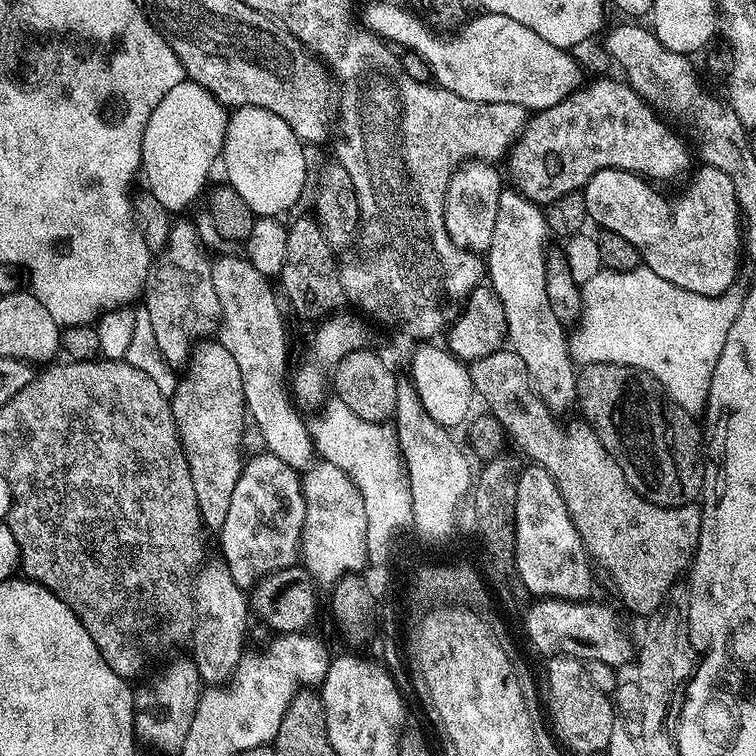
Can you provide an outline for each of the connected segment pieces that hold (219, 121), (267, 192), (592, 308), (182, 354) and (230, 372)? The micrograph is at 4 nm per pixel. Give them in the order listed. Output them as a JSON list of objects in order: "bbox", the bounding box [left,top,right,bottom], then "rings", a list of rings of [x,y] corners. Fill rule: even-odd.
[{"bbox":[140,78,226,214],"rings":[[[185,78],[154,106],[142,138],[140,172],[148,175],[147,191],[162,202],[168,211],[179,214],[200,196],[208,184],[212,163],[220,156],[226,109],[202,86]]]},{"bbox":[224,106,306,217],"rings":[[[258,106],[237,108],[231,113],[228,129],[224,132],[224,172],[228,175],[227,187],[235,190],[250,206],[257,217],[279,217],[279,212],[292,208],[301,203],[304,183],[306,182],[306,163],[303,158],[304,144],[296,137],[294,130],[286,126],[278,114],[270,114],[270,110],[262,110]]]},{"bbox":[570,266,745,414],"rings":[[[643,266],[632,268],[629,272],[608,271],[594,274],[594,278],[582,286],[584,310],[578,326],[580,333],[573,335],[570,340],[573,361],[580,366],[610,362],[639,368],[641,372],[653,376],[663,386],[668,399],[679,408],[693,414],[703,413],[708,407],[708,391],[710,378],[714,378],[714,366],[718,366],[718,358],[726,346],[726,334],[730,334],[730,328],[734,326],[738,310],[742,310],[745,285],[737,282],[720,296],[707,296],[694,294],[694,290],[682,290],[682,286],[674,286],[674,282],[658,278],[654,270]]]},{"bbox":[142,223,221,365],"rings":[[[173,223],[168,245],[163,252],[155,257],[152,271],[148,273],[148,281],[144,284],[142,307],[149,311],[155,341],[158,342],[158,349],[164,355],[165,362],[168,365],[187,365],[197,345],[207,341],[209,338],[215,337],[221,326],[218,296],[215,294],[214,285],[211,281],[213,261],[207,255],[209,253],[200,243],[195,223]]]},{"bbox":[171,342,246,534],"rings":[[[206,342],[199,345],[194,352],[188,370],[188,379],[181,379],[171,394],[172,413],[176,419],[176,428],[180,431],[180,441],[188,458],[190,476],[194,478],[194,494],[198,497],[201,525],[209,533],[219,534],[222,522],[230,511],[230,497],[234,495],[234,486],[244,469],[246,451],[244,452],[244,422],[246,411],[243,398],[241,371],[234,362],[233,355],[219,342]]]}]

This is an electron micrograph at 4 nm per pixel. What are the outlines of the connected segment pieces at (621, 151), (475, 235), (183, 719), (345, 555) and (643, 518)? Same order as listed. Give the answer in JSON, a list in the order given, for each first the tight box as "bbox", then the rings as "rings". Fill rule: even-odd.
[{"bbox":[507,78,693,206],"rings":[[[606,78],[593,79],[596,80],[593,84],[585,83],[562,102],[539,109],[512,146],[507,157],[508,172],[513,180],[511,183],[533,203],[547,206],[562,198],[562,194],[581,191],[588,180],[603,168],[626,170],[649,182],[676,180],[688,171],[693,171],[692,156],[688,153],[683,138],[676,136],[675,130],[660,117],[663,115],[623,79],[602,79]]]},{"bbox":[444,161,504,254],"rings":[[[468,161],[456,169],[447,184],[444,199],[444,225],[451,241],[460,249],[477,254],[487,253],[498,216],[498,202],[504,183],[489,161]]]},{"bbox":[134,658,202,753],"rings":[[[190,658],[170,665],[153,684],[148,684],[145,688],[137,687],[134,692],[137,737],[143,743],[145,740],[164,752],[179,753],[182,742],[186,742],[186,734],[190,731],[190,722],[194,718],[201,691],[202,681],[195,662]]]},{"bbox":[302,463,368,582],"rings":[[[315,463],[309,472],[303,473],[304,501],[306,502],[306,522],[302,541],[302,564],[307,568],[313,580],[317,582],[335,582],[347,574],[356,574],[368,562],[366,550],[366,508],[362,506],[362,496],[358,486],[342,469],[333,464]]]},{"bbox":[470,350,700,618],"rings":[[[501,350],[494,354],[486,354],[486,358],[480,358],[478,360],[471,361],[470,371],[472,374],[472,390],[477,397],[480,396],[488,403],[486,406],[487,411],[492,414],[494,418],[501,423],[505,433],[521,448],[519,451],[523,453],[531,463],[542,466],[546,470],[546,474],[550,474],[550,478],[554,478],[554,486],[558,486],[558,494],[562,494],[562,502],[566,502],[566,510],[570,514],[570,518],[574,522],[574,526],[578,530],[578,534],[582,538],[584,548],[588,551],[591,563],[595,565],[597,569],[600,568],[608,575],[608,580],[612,583],[612,588],[616,591],[616,596],[629,608],[632,612],[637,612],[640,618],[647,618],[654,610],[658,610],[658,606],[662,606],[662,602],[668,596],[668,591],[677,587],[678,581],[676,580],[685,575],[691,569],[692,561],[696,554],[696,547],[700,541],[700,508],[695,503],[683,504],[682,506],[674,506],[673,508],[667,508],[666,506],[658,506],[654,502],[650,502],[646,498],[642,498],[636,493],[631,486],[626,482],[626,474],[622,474],[622,470],[618,466],[618,462],[614,457],[608,453],[606,446],[602,446],[602,442],[598,438],[595,428],[591,424],[585,422],[583,419],[577,418],[572,420],[568,424],[568,428],[563,428],[562,425],[556,421],[557,414],[544,397],[540,396],[536,392],[533,385],[530,374],[528,373],[528,367],[526,362],[522,362],[522,358],[518,358],[518,354],[511,350]]]}]

